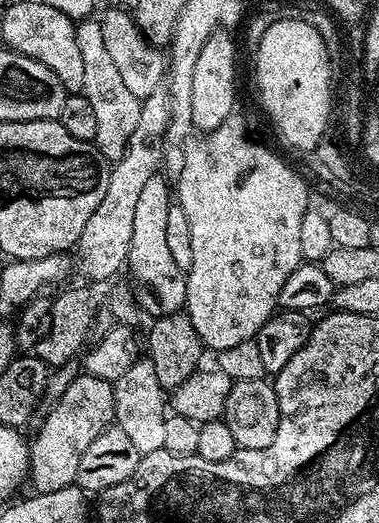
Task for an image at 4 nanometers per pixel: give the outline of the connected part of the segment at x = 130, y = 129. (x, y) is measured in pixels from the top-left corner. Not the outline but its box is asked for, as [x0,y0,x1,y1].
[76,18,142,161]

